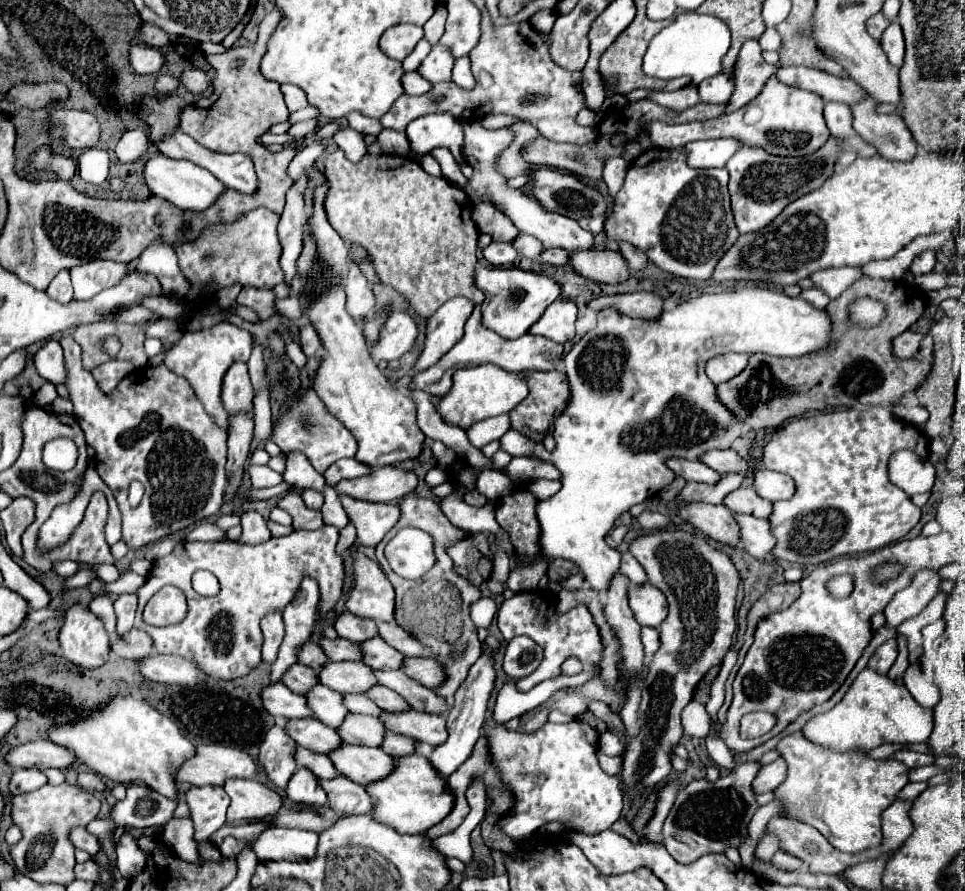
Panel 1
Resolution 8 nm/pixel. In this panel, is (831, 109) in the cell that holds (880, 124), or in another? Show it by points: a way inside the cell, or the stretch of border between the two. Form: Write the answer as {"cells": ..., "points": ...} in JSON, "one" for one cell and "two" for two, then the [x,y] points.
{"cells":"two","points":[[851,106],[854,131],[866,143],[869,143],[869,146],[874,146],[877,154]]}

